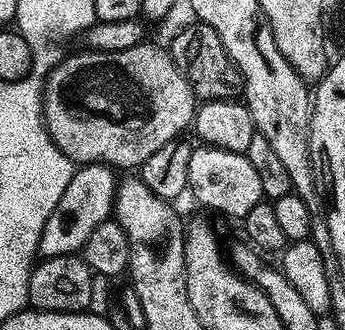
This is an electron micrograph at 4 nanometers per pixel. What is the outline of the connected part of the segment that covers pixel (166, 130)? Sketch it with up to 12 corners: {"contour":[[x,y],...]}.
{"contour":[[151,40],[61,58],[44,127],[73,164],[128,170],[198,99]]}

